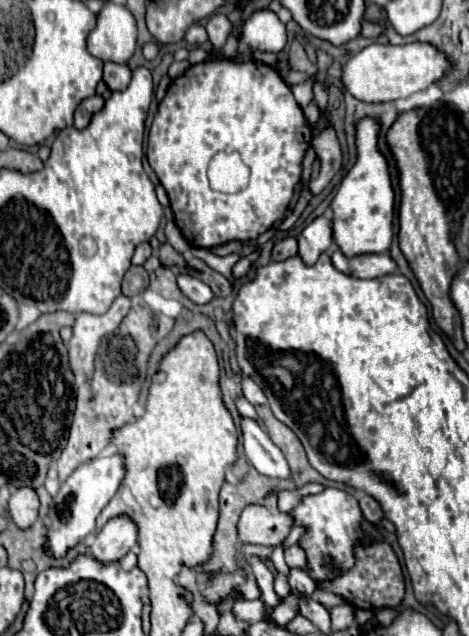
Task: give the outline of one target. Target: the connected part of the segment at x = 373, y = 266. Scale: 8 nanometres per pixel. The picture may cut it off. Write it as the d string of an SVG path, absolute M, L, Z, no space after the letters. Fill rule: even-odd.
M340 250L332 254L334 266L350 276L356 278L378 278L396 272L396 262L390 258L388 252L382 254L360 254L360 256L344 256Z

